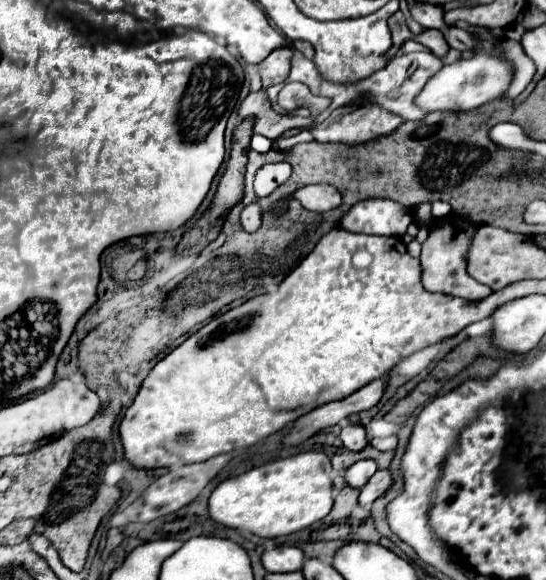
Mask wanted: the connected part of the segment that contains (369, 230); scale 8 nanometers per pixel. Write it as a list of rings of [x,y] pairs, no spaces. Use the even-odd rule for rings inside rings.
[[[368,199],[350,209],[350,213],[342,219],[342,227],[352,233],[402,237],[412,219],[410,209],[390,199]]]

